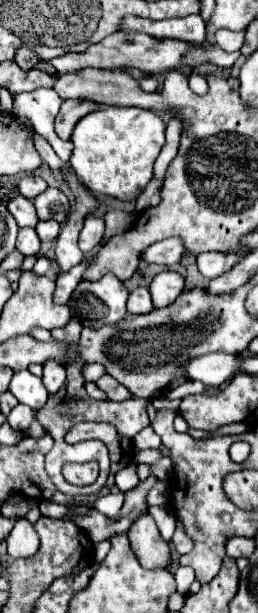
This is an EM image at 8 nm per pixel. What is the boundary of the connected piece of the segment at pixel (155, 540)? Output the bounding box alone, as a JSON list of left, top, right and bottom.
[128,513,172,569]

